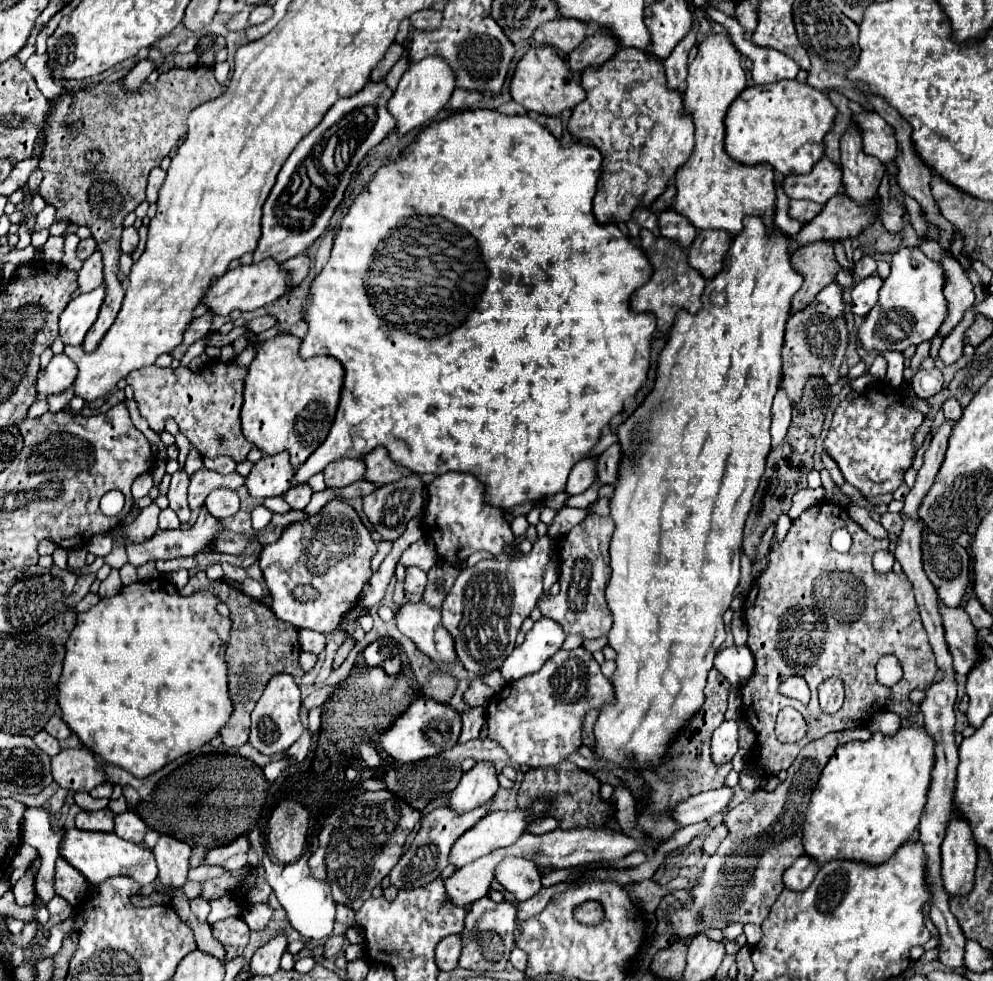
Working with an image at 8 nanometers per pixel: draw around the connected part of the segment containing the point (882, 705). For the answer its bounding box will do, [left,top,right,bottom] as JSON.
[740,503,938,775]

